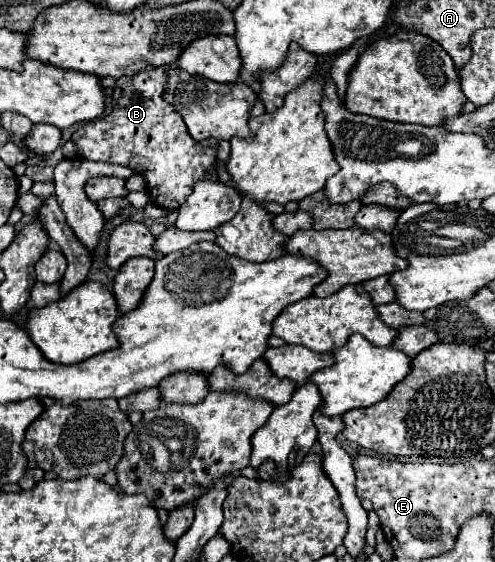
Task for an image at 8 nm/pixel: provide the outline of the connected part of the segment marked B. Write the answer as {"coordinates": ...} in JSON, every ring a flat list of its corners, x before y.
{"coordinates":[[153,67,143,69,135,77,121,77,113,93,113,111,107,117,83,123,71,141,77,143,85,159,121,163,135,169,145,177,151,201,173,211,183,205,197,181,217,179,215,159,219,141,193,141,181,117,163,101,165,83,165,69]]}

